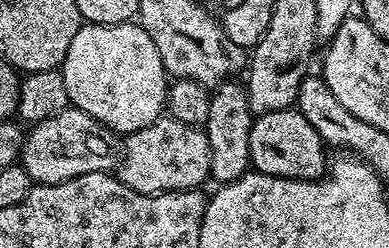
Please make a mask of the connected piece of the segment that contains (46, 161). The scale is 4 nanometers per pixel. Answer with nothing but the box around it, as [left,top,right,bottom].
[19,105,115,185]

